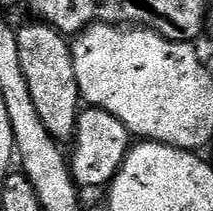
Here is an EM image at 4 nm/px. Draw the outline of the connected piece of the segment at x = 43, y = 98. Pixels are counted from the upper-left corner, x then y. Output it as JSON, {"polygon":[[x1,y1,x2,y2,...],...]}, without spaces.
{"polygon":[[30,21,17,31,17,57,21,57,21,73,25,73,25,81,29,81,29,97,33,97,33,105,37,109,37,117,41,117,41,125,49,129,49,133,57,141,74,140,77,117,81,110,81,100,77,89,77,75,73,73,73,57,71,43,63,32,42,21]]}

